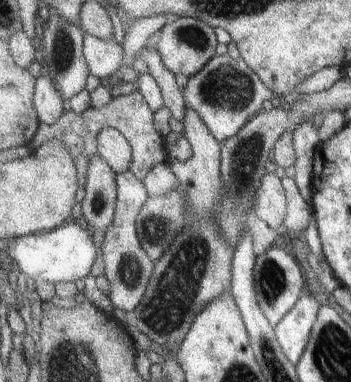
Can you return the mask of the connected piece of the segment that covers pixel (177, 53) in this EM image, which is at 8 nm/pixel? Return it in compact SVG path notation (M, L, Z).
M180 17L161 29L156 50L174 74L191 77L197 75L217 55L218 43L217 30L213 26L200 19Z

